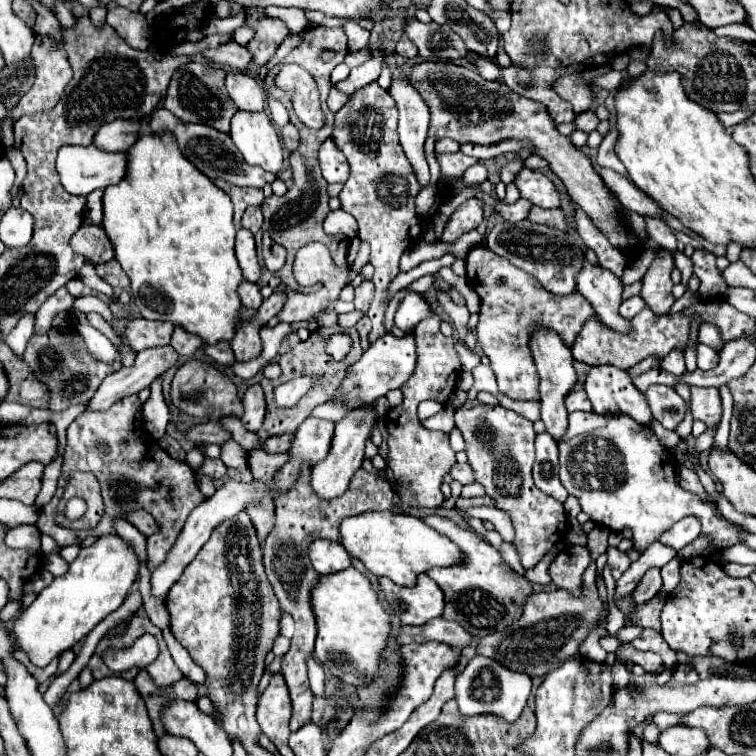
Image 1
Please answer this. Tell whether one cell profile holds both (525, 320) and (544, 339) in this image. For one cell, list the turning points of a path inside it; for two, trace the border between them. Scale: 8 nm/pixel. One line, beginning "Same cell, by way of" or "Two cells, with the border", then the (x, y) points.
Two cells, with the border (536, 367), (531, 349), (529, 348), (529, 342), (538, 329), (555, 331), (565, 343), (565, 346), (571, 349)

